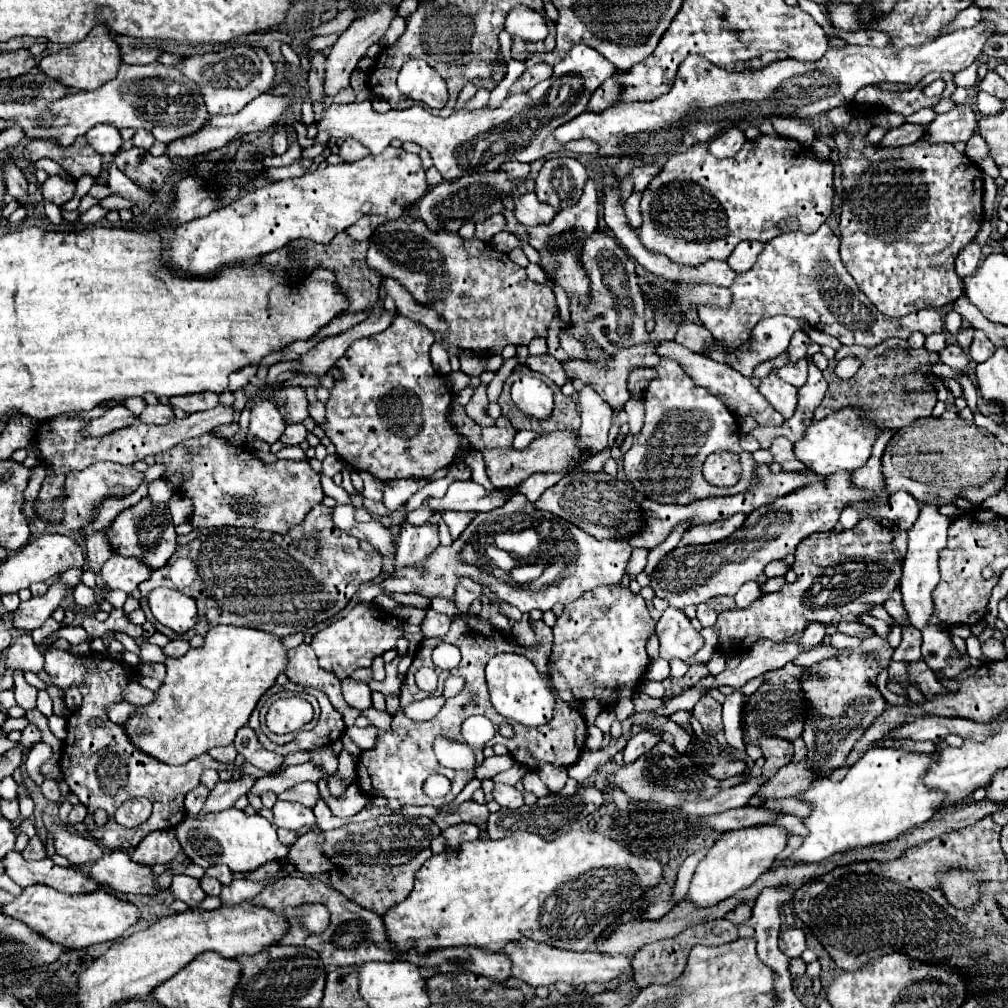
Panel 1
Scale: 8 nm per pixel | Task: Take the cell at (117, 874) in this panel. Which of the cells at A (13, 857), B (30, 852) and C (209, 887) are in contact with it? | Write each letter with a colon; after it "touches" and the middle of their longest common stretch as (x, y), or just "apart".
A: touches (96, 881)
B: apart
C: apart

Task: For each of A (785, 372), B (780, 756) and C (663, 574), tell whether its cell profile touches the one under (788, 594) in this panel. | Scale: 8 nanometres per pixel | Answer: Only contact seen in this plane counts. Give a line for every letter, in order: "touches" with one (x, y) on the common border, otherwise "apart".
A: apart
B: apart
C: touches (810, 535)

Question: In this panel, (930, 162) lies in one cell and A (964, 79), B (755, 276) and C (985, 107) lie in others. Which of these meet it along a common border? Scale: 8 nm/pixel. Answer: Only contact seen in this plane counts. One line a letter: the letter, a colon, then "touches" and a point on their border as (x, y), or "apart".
A: apart
B: touches (863, 292)
C: apart

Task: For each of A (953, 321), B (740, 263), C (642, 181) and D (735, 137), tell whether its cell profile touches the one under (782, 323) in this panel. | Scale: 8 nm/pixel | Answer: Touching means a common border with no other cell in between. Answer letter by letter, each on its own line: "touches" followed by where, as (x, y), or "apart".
A: apart
B: apart
C: apart
D: apart

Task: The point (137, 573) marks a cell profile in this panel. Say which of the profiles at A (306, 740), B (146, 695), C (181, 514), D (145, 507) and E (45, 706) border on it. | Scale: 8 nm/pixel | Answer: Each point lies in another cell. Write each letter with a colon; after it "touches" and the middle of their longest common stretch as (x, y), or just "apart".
A: apart
B: apart
C: apart
D: touches (135, 557)
E: apart

